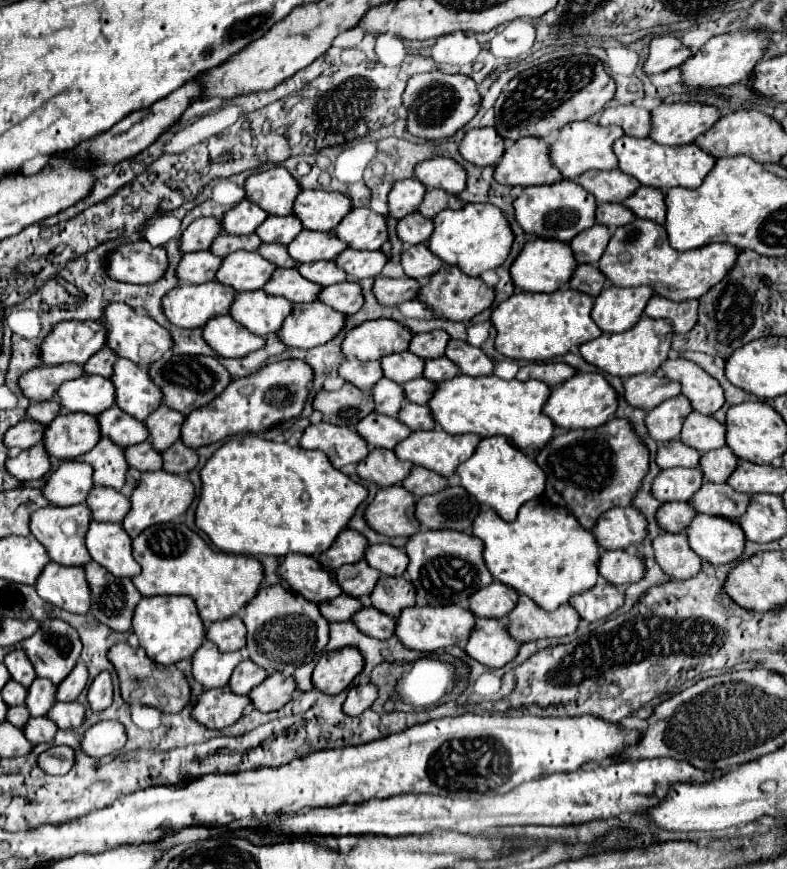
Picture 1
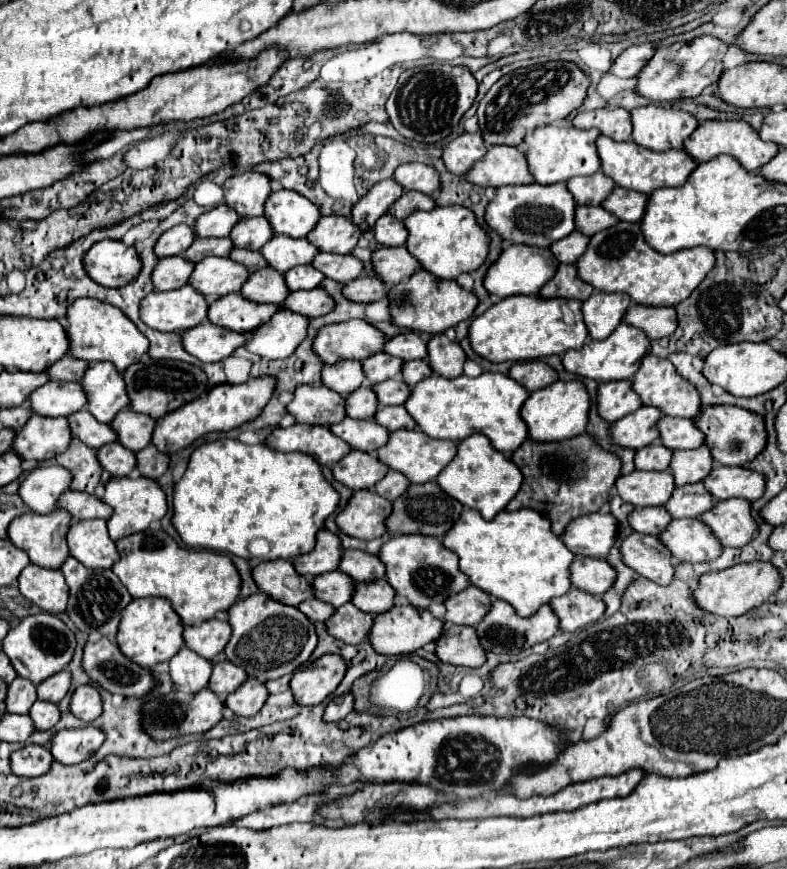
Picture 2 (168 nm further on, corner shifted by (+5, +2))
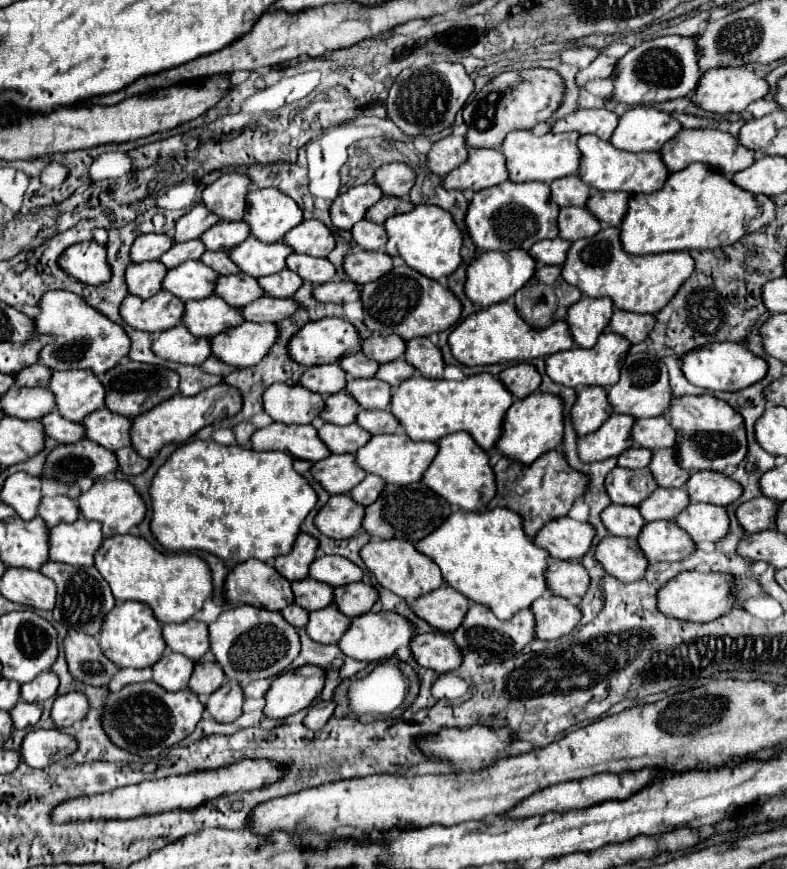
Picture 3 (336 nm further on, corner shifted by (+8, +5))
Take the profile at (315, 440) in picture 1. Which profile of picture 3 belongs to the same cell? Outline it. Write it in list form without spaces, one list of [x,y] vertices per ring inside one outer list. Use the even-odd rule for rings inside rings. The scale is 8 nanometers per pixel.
[[[271,423],[269,427],[257,429],[251,437],[251,443],[255,451],[287,451],[293,457],[311,463],[317,463],[331,455],[313,425]]]

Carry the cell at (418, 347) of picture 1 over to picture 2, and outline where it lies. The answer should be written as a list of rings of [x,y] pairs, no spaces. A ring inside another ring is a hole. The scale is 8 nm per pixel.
[[[402,332],[394,338],[390,338],[382,352],[402,358],[402,360],[418,360],[418,358],[426,358],[426,342],[422,340],[420,334],[414,332]]]

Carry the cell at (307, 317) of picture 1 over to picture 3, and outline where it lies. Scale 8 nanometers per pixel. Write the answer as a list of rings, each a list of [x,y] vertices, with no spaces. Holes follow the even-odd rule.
[[[243,323],[211,337],[213,355],[237,367],[257,365],[279,339],[277,323]]]

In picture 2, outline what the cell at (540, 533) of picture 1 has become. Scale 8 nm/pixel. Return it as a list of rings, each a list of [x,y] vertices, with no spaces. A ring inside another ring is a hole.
[[[530,508],[500,512],[492,520],[484,520],[476,510],[466,510],[462,512],[462,518],[458,518],[458,522],[450,528],[450,534],[444,536],[442,544],[446,550],[458,554],[460,570],[468,576],[472,586],[488,592],[494,598],[510,602],[510,606],[514,606],[514,612],[524,618],[532,616],[542,604],[548,604],[552,598],[566,594],[572,586],[568,566],[574,560],[574,554],[564,546],[562,538],[550,532],[550,520]]]

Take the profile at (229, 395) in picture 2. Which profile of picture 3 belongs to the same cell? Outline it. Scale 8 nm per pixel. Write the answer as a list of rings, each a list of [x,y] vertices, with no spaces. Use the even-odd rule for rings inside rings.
[[[225,383],[203,389],[201,393],[193,395],[193,397],[175,395],[175,399],[167,399],[167,403],[159,403],[159,407],[153,407],[151,411],[147,411],[147,415],[139,415],[139,419],[133,419],[133,431],[131,431],[133,449],[141,457],[151,459],[165,445],[169,445],[169,443],[181,445],[185,441],[189,441],[205,425],[233,417],[237,411],[241,411],[241,407],[243,407],[243,399],[239,397],[239,391],[235,391],[235,387],[227,387]]]

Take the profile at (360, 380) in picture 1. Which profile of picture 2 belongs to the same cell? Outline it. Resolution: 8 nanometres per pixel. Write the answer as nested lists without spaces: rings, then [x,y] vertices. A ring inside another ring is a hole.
[[[342,360],[322,368],[322,384],[344,396],[360,388],[364,380],[366,376],[362,374],[362,364],[358,360]]]

